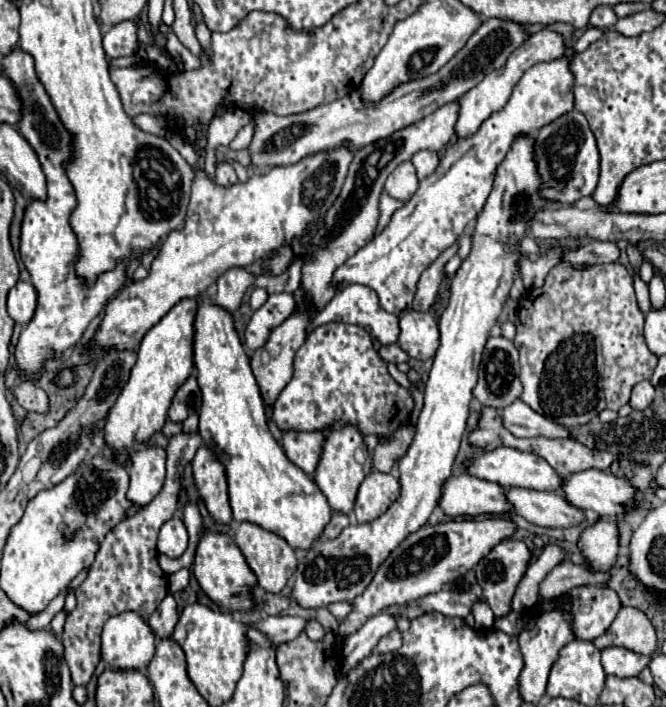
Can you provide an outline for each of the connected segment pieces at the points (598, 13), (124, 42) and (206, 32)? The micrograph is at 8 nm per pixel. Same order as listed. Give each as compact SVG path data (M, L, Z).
M608 5L596 7L590 15L590 25L598 27L598 29L610 29L616 25L616 21L618 21L618 17L614 15L612 7L608 7Z
M136 19L122 21L110 27L104 35L104 51L108 59L134 55L138 51L138 23Z
M196 23L196 37L198 41L204 45L204 51L210 53L210 29L204 25L204 23Z

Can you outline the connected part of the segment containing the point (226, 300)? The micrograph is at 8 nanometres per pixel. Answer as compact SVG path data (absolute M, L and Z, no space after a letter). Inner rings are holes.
M234 267L232 271L224 273L220 279L218 279L218 291L216 291L216 299L214 303L218 307L222 307L224 311L228 313L234 313L240 303L242 303L242 297L246 295L248 287L254 285L254 279L256 275L250 275L246 269L242 267Z

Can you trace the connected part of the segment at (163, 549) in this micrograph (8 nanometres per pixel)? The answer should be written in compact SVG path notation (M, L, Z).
M174 515L168 519L158 533L158 553L168 555L168 557L180 557L186 551L188 545L188 533L186 527L180 519L180 515Z

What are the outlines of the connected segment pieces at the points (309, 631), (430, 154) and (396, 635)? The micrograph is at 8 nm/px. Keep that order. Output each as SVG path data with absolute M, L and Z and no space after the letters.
M308 619L304 631L306 631L306 635L308 635L310 639L316 641L316 639L322 639L322 637L324 637L324 631L326 631L326 629L324 629L316 619Z
M418 151L414 157L412 157L412 163L416 167L416 173L418 173L418 179L424 179L428 175L432 175L440 163L440 157L438 153L434 151Z
M394 629L394 631L390 631L386 637L382 637L382 639L380 639L380 643L378 643L376 651L378 651L378 653L396 651L396 649L400 647L400 643L402 643L402 633L400 633L398 629Z

